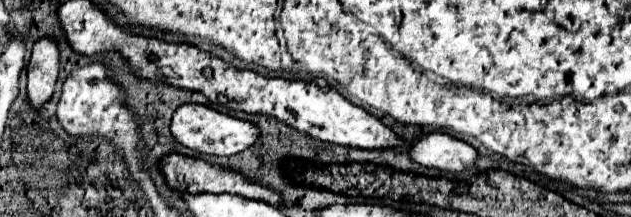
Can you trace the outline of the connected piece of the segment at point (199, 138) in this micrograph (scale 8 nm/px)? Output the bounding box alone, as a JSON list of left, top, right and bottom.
[170,103,260,155]

